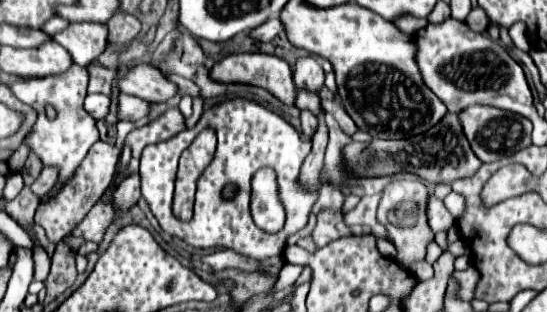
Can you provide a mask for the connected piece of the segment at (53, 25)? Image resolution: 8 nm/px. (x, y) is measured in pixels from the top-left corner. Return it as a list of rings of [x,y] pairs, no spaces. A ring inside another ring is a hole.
[[[50,17],[50,19],[42,25],[44,33],[50,33],[50,35],[54,35],[54,33],[62,31],[64,27],[68,27],[68,21],[64,21],[64,19],[60,19],[60,17]]]

